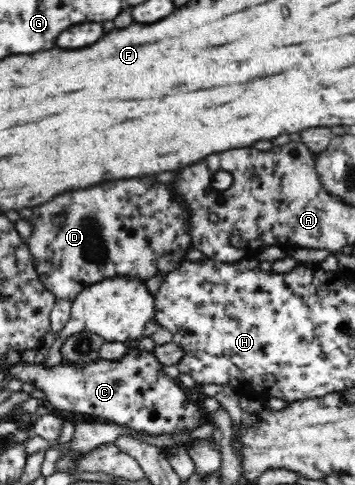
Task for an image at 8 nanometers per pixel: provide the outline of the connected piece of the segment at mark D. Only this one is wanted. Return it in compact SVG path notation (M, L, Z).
M131 178L131 180L115 180L115 182L103 182L103 186L91 186L85 190L73 190L73 192L65 192L57 198L53 198L51 202L32 207L30 215L30 224L32 226L32 234L29 237L28 249L33 255L35 261L35 270L39 275L40 281L45 285L45 288L55 295L57 299L69 300L73 302L77 294L85 290L89 285L96 282L104 281L105 279L125 277L127 279L141 279L146 281L148 278L156 274L167 274L173 272L183 261L188 260L187 254L194 246L192 245L192 238L190 237L189 209L186 208L184 200L180 198L180 194L174 190L172 183L168 191L168 182L157 182L155 186L147 186L143 180L139 178Z

